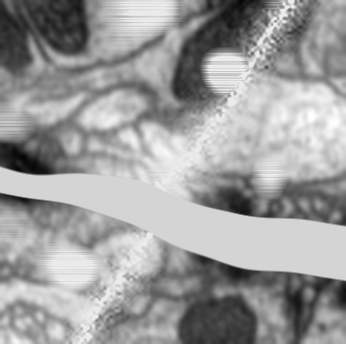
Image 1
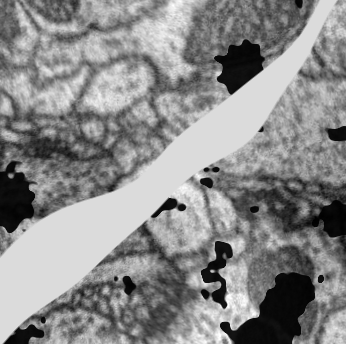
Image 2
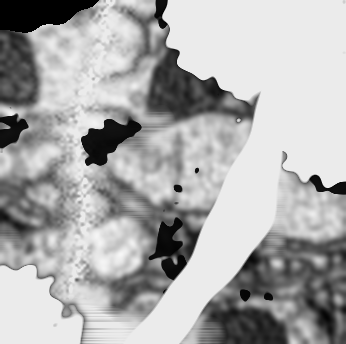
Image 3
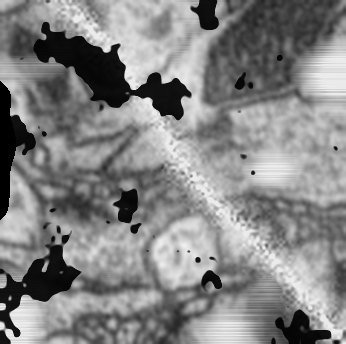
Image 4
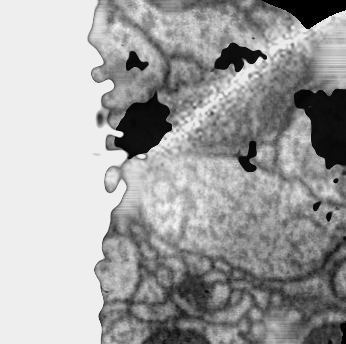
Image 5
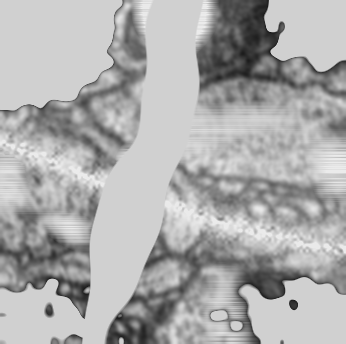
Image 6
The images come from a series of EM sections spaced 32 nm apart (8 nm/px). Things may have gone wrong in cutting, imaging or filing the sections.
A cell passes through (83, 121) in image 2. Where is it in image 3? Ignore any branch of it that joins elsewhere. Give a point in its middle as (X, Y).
(46, 195)

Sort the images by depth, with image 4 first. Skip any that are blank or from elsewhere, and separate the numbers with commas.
4, 2, 1, 5, 3, 6

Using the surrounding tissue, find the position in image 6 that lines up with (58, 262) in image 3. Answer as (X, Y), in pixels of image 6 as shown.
(68, 193)

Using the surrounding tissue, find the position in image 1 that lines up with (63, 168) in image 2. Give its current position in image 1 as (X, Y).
(41, 219)

